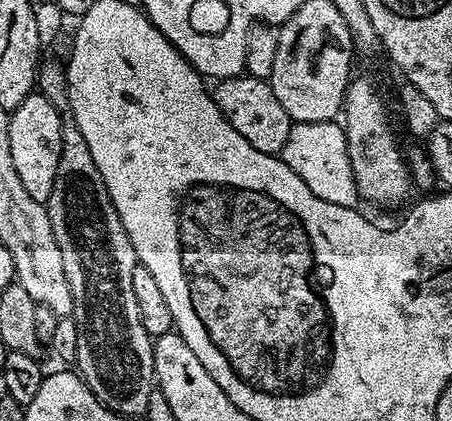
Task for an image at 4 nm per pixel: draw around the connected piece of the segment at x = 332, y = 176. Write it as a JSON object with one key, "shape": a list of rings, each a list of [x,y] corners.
{"shape":[[[341,122],[294,123],[280,157],[290,166],[292,173],[316,193],[316,197],[324,197],[324,201],[332,201],[332,205],[359,206],[360,196],[352,173],[352,161],[348,157],[346,128]]]}

